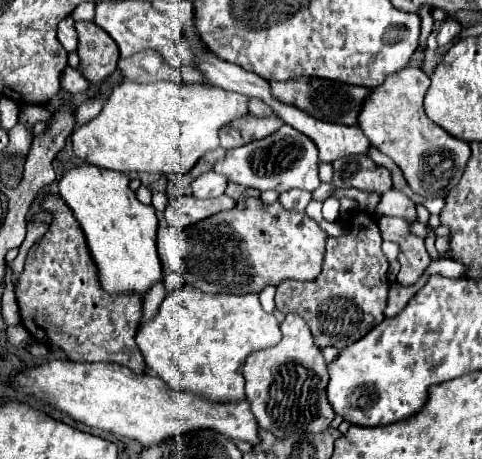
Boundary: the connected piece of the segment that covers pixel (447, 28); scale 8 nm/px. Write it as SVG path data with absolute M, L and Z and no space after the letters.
M448 17L448 19L442 23L440 31L438 31L438 45L450 43L460 31L462 31L462 23L460 23L456 17Z

